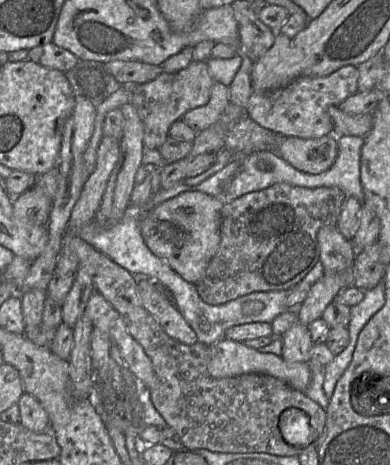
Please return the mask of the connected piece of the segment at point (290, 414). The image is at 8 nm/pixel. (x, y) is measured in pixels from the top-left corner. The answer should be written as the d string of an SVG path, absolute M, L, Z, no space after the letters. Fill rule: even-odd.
M288 408L279 418L279 430L284 441L293 446L316 444L309 416L297 408Z

